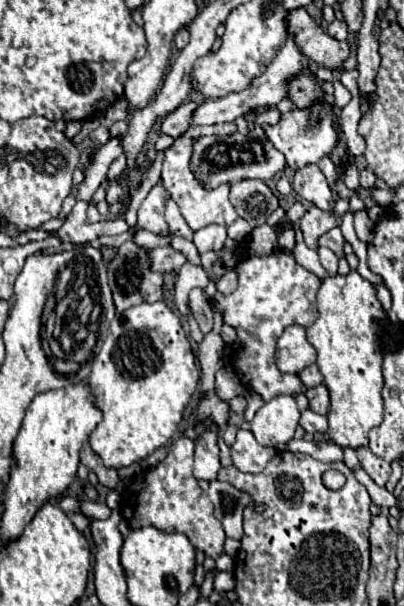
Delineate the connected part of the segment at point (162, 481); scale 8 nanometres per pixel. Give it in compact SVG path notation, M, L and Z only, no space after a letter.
M179 437L169 443L167 457L127 485L121 513L131 529L151 525L165 533L185 533L195 549L201 549L207 557L217 559L223 555L225 531L213 515L213 503L193 475L193 447L195 443L189 437Z

